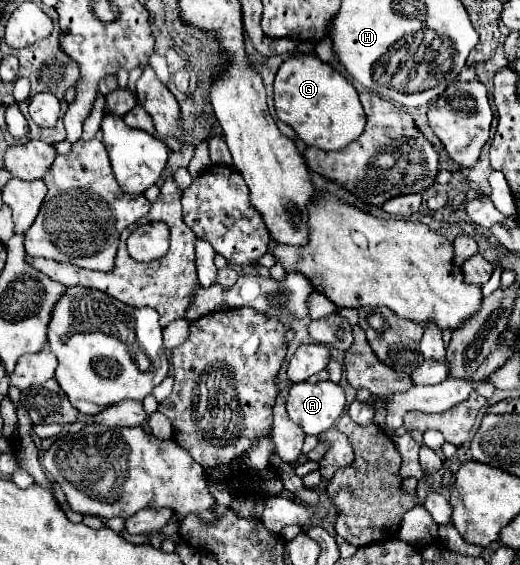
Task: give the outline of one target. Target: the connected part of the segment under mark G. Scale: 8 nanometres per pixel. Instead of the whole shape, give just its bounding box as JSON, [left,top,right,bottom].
[274,54,364,150]

